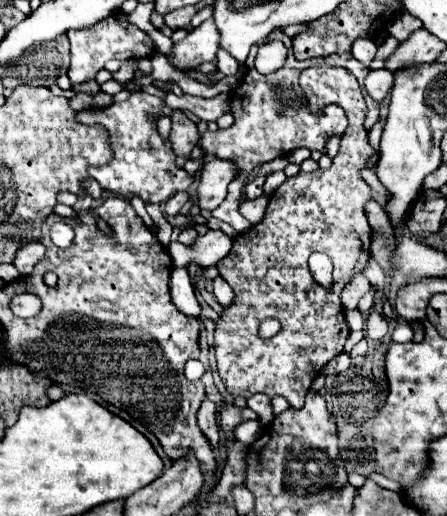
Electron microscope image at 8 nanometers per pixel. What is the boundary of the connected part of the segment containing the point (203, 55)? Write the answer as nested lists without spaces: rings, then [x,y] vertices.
[[[214,20],[202,22],[194,28],[186,40],[178,42],[172,50],[172,64],[180,70],[194,68],[200,62],[216,60],[216,50],[220,48],[220,30],[216,28]]]

